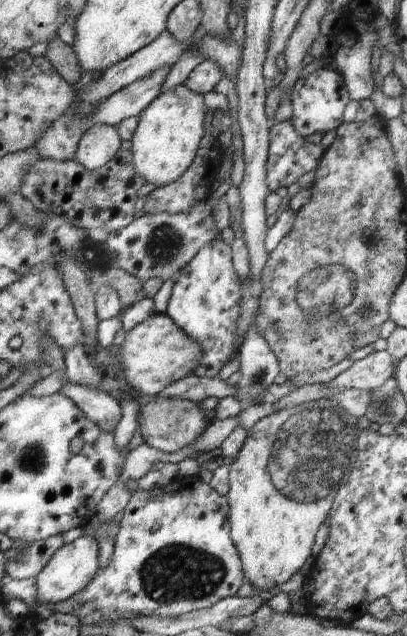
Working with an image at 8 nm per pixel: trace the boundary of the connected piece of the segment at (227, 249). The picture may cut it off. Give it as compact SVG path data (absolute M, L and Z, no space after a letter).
M221 236L213 239L199 249L199 253L174 277L175 286L165 314L179 329L183 329L185 335L191 337L191 341L201 345L201 359L191 375L217 378L221 369L233 360L231 355L240 348L237 347L237 319L241 315L243 287L233 266L231 245Z

